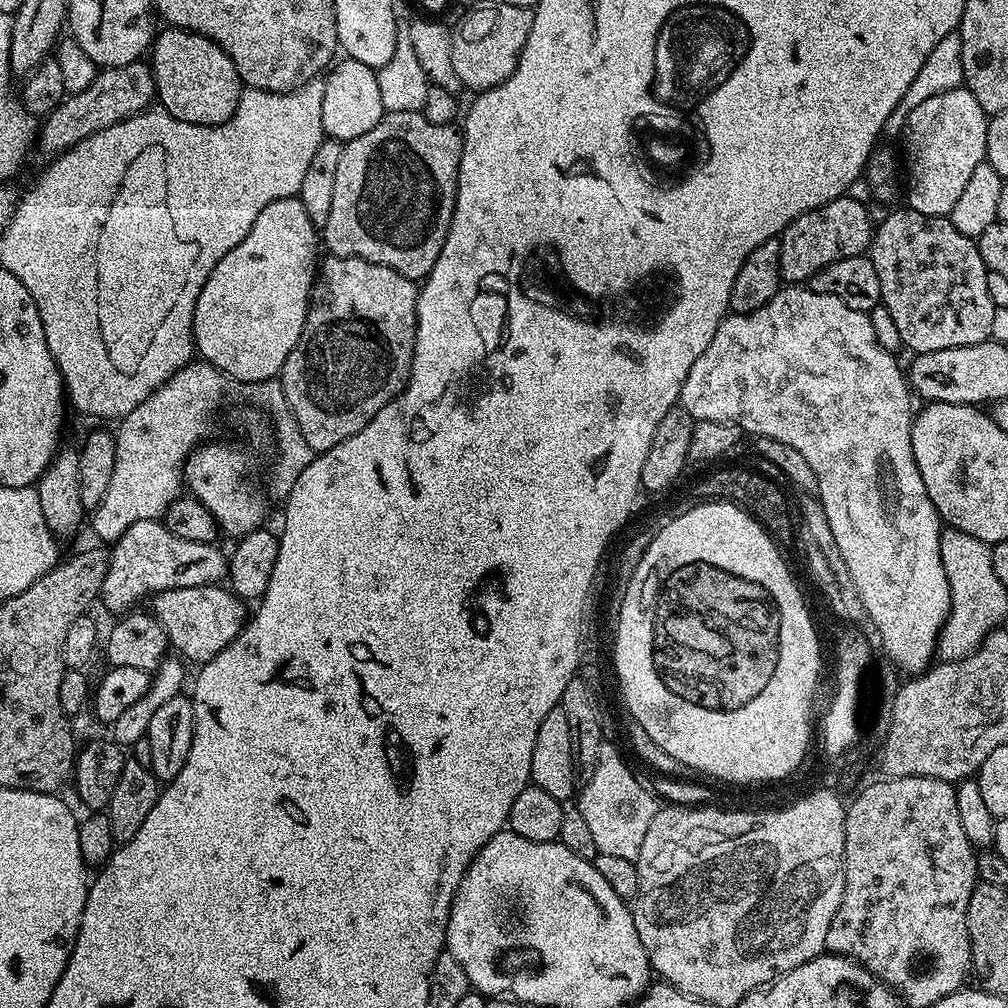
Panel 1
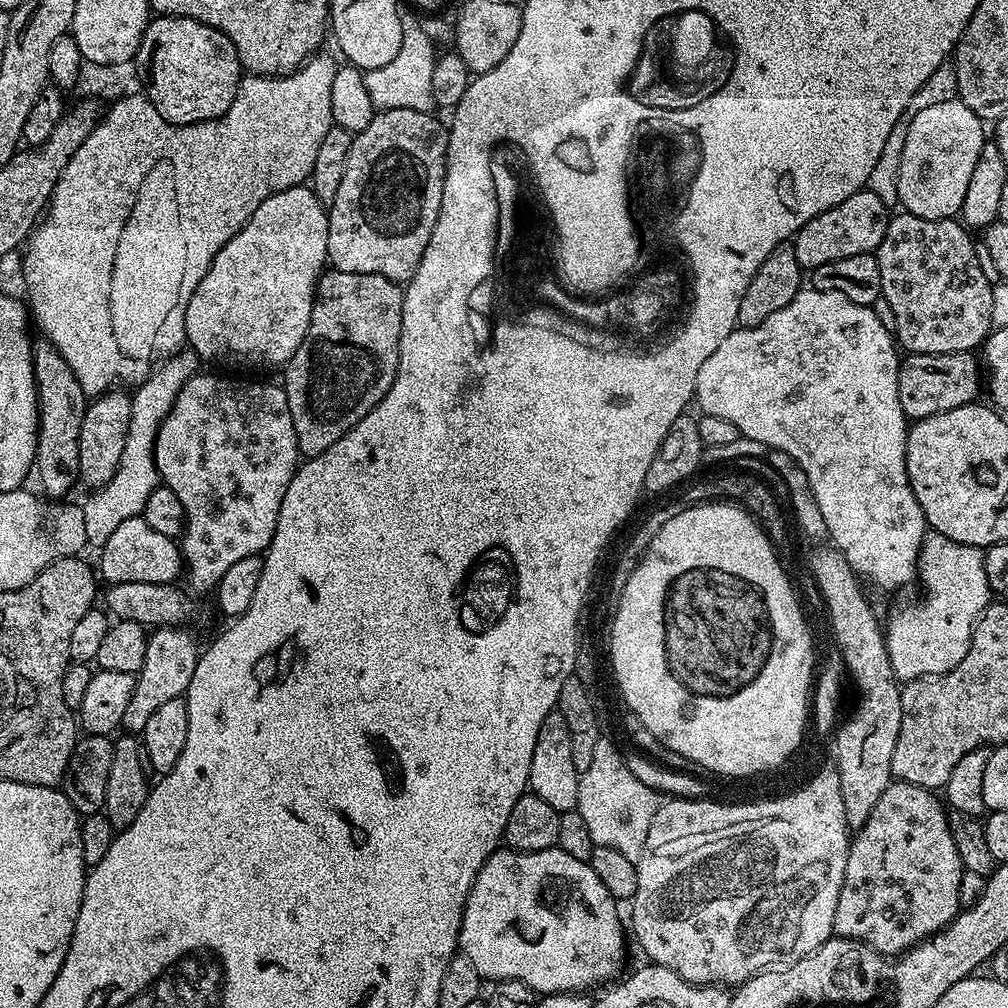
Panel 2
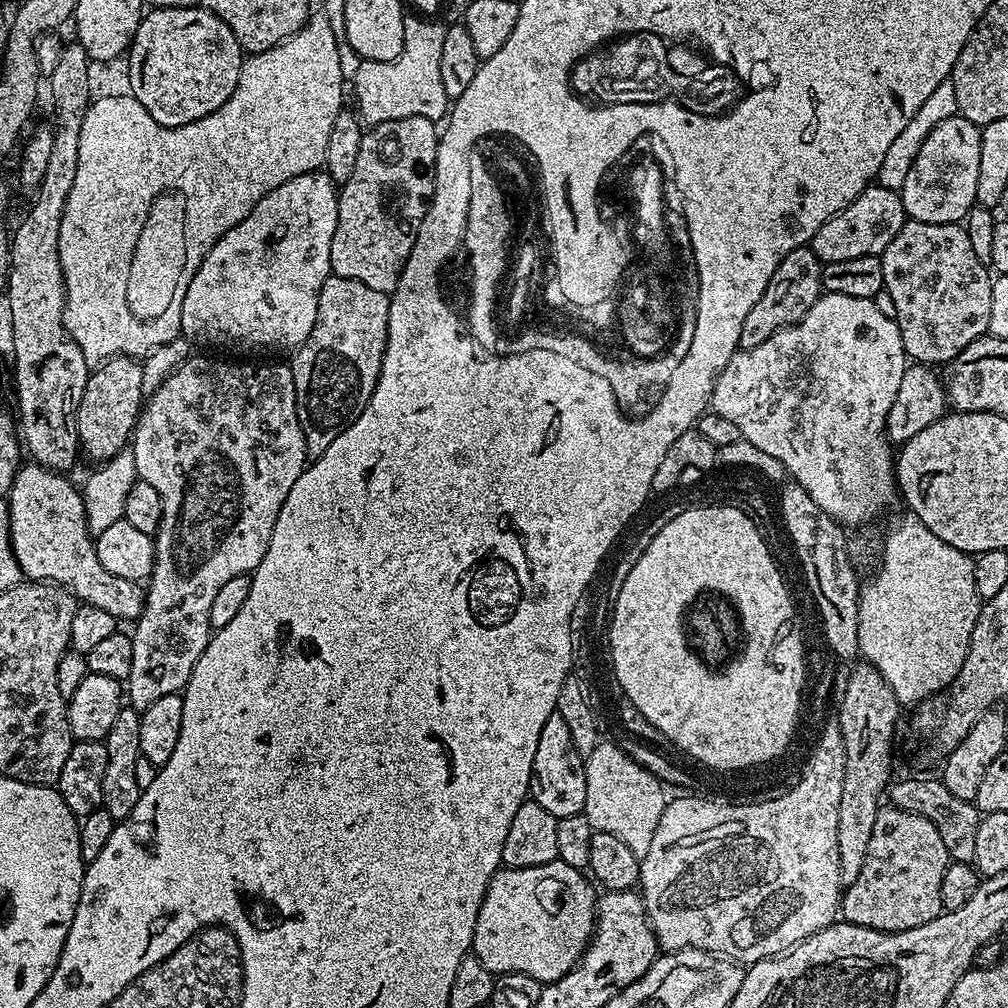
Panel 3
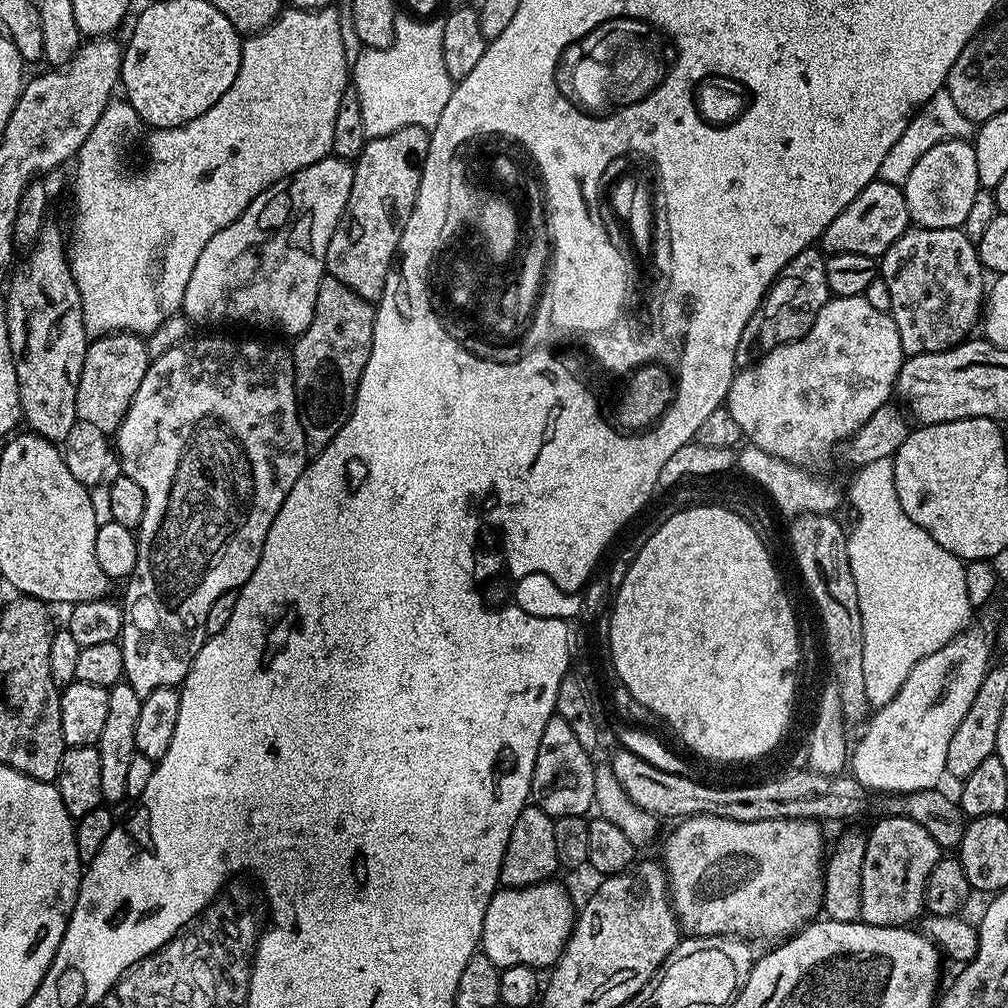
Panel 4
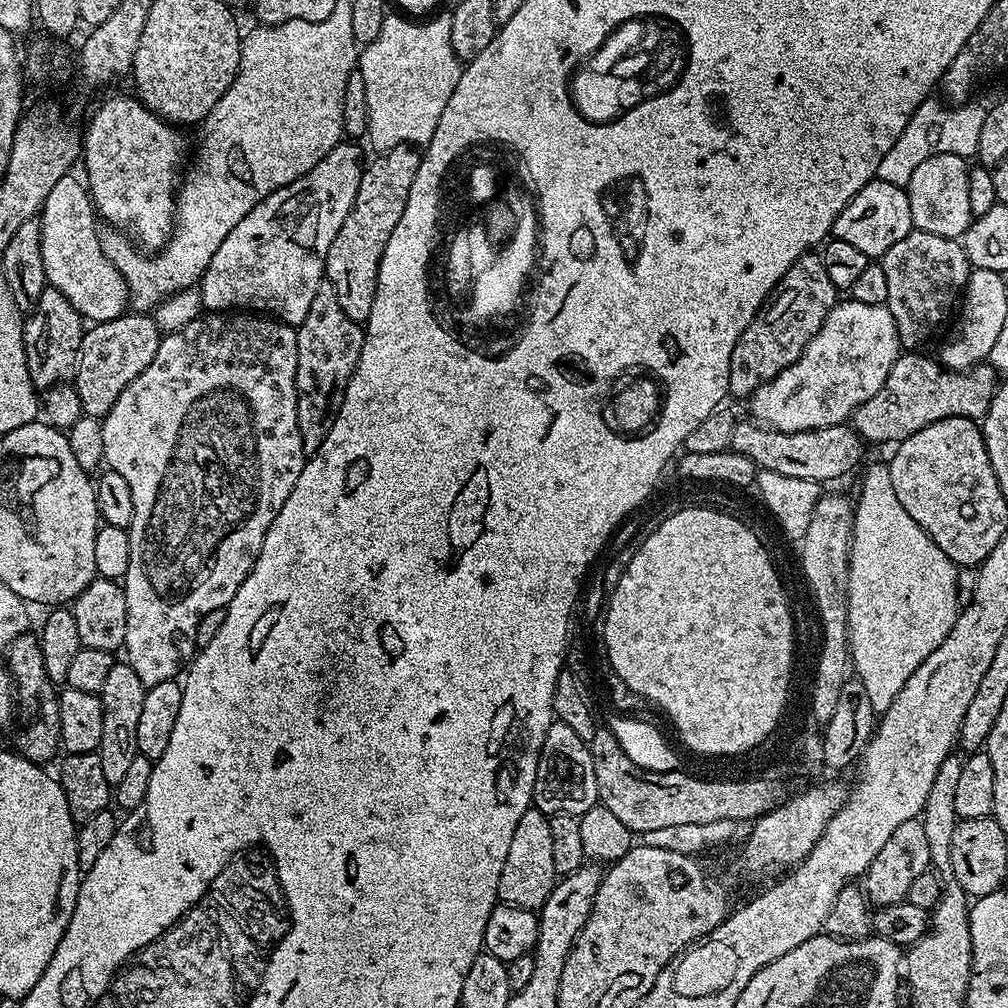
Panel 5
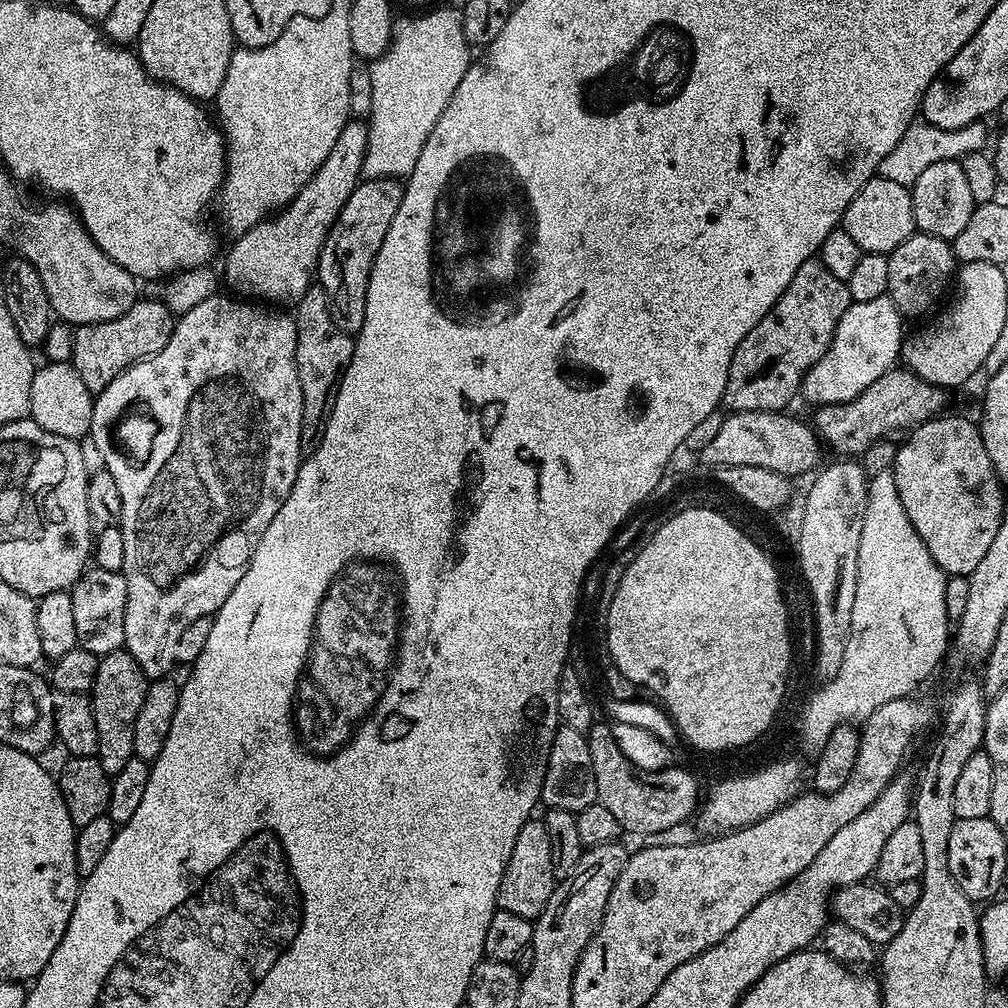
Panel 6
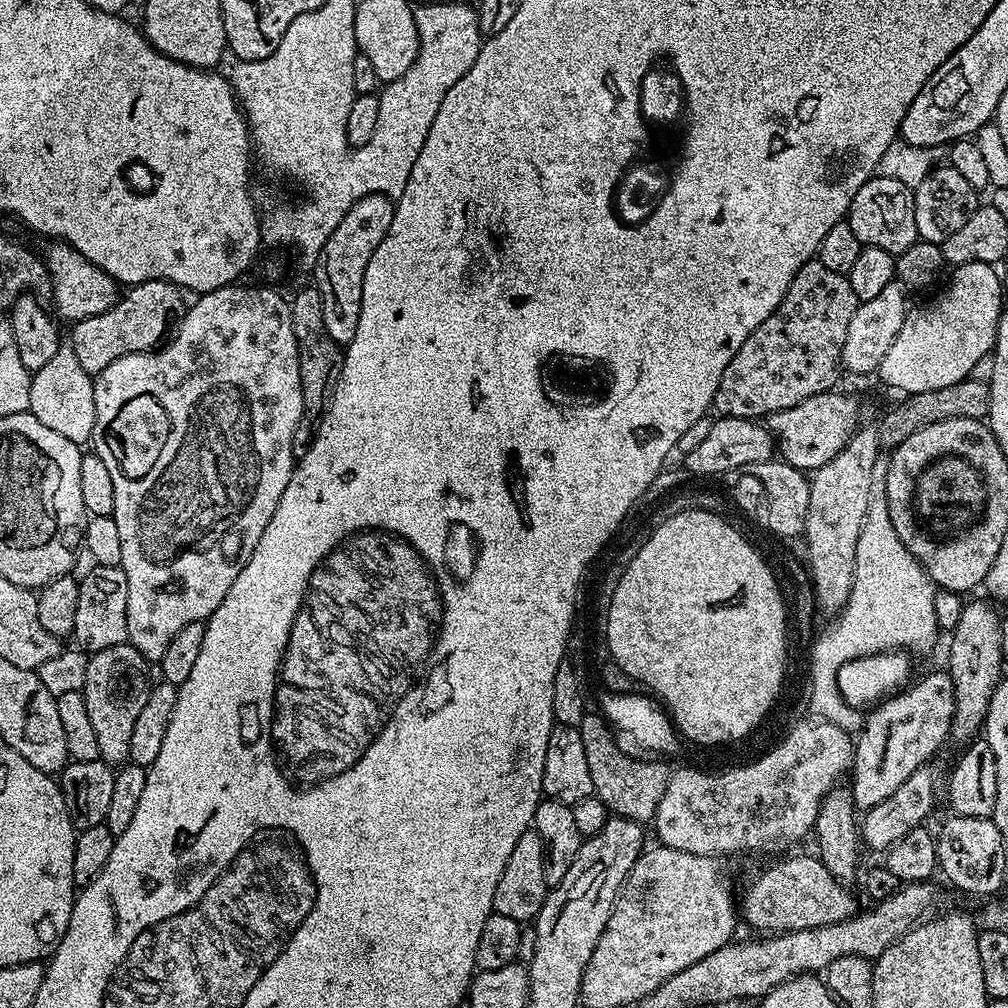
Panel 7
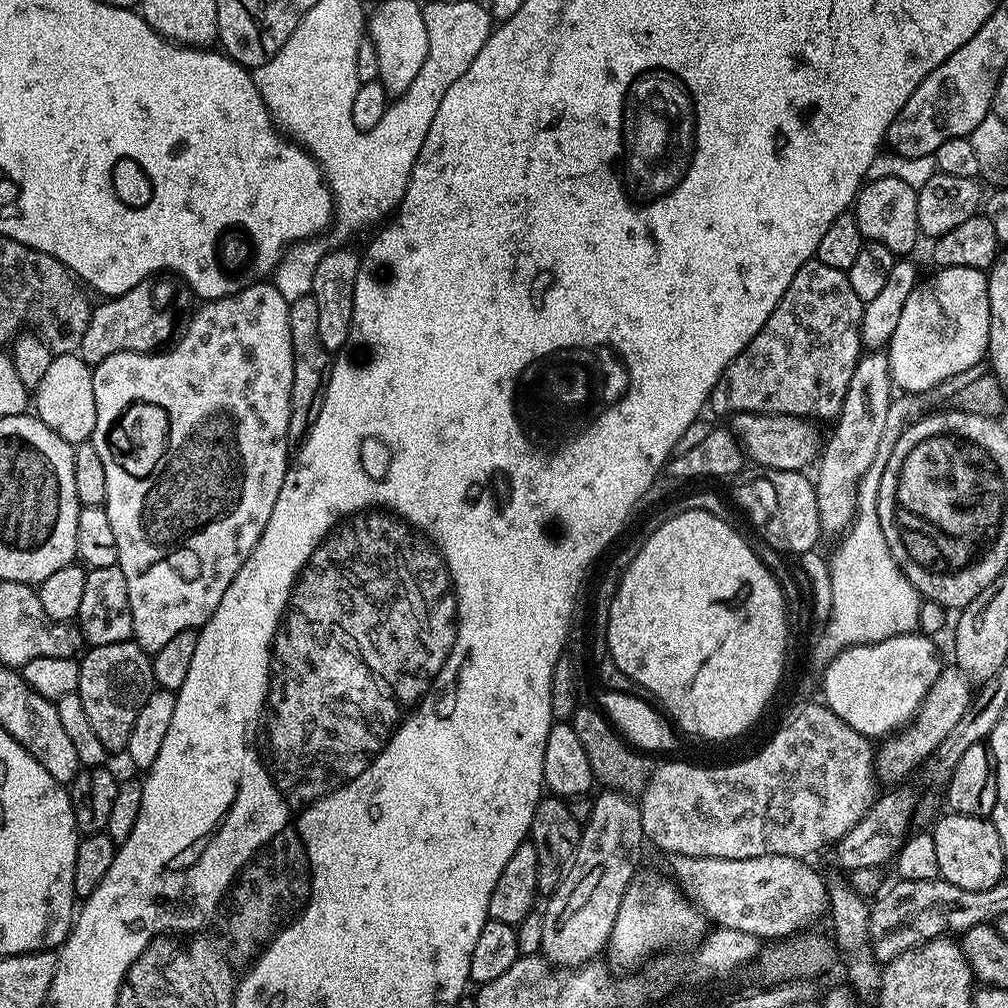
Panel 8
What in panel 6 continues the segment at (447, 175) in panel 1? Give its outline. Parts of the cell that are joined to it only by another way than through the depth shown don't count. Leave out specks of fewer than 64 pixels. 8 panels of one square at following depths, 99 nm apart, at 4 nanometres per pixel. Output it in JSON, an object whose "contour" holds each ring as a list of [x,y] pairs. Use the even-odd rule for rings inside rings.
{"contour":[[[361,179],[354,194],[342,206],[338,218],[332,223],[326,242],[320,251],[320,261],[316,264],[315,275],[318,283],[330,298],[330,318],[338,330],[355,334],[362,330],[366,318],[366,290],[370,286],[370,270],[382,242],[386,242],[386,230],[402,206],[404,184],[399,179]]]}

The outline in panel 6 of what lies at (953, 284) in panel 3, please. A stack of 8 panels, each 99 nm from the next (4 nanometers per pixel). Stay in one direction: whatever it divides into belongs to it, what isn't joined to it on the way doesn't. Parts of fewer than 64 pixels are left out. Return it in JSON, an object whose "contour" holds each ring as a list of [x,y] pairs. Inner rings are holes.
{"contour":[[[917,231],[910,238],[906,238],[906,242],[902,242],[897,246],[892,252],[887,253],[888,257],[888,265],[890,266],[890,282],[888,283],[887,295],[891,296],[892,301],[894,302],[894,306],[901,314],[901,317],[908,318],[908,316],[920,316],[923,312],[928,312],[932,307],[936,304],[936,299],[939,298],[940,295],[943,294],[944,291],[949,291],[950,285],[953,283],[954,277],[958,271],[958,261],[956,256],[952,252],[952,245],[949,241],[943,240],[942,238],[938,238],[937,236],[927,236],[925,232]]]}

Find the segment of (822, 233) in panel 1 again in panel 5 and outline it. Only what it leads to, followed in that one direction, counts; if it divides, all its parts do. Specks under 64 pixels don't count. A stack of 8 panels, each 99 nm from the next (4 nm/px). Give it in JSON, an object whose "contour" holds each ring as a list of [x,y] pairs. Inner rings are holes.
{"contour":[[[872,180],[843,210],[836,216],[836,221],[831,230],[831,235],[837,240],[855,246],[857,250],[862,250],[870,258],[882,258],[894,242],[902,242],[913,232],[912,219],[910,218],[910,198],[907,191],[898,186],[890,186],[890,182]]]}

